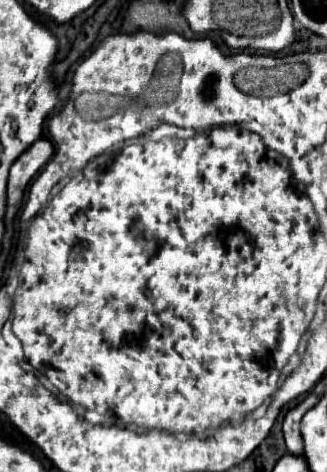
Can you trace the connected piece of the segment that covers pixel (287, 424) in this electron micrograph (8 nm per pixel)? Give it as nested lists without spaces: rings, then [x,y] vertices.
[[[305,398],[301,404],[297,404],[295,408],[291,408],[283,420],[283,438],[285,438],[285,446],[287,446],[287,454],[299,456],[303,442],[301,442],[301,418],[303,414],[309,410],[309,398]]]

